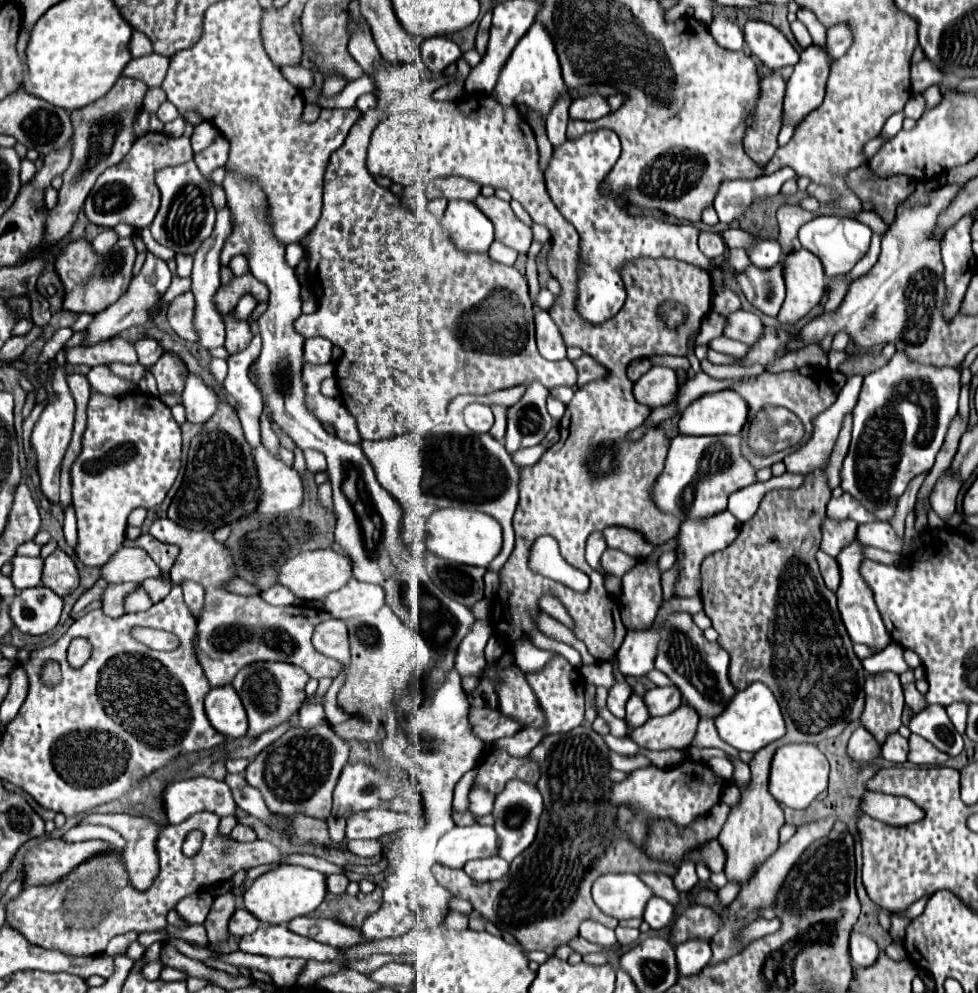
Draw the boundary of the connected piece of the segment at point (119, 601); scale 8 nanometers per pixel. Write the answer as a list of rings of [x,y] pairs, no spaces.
[[[105,588],[101,594],[101,610],[111,616],[111,618],[119,618],[125,614],[123,608],[123,600],[129,592],[133,592],[135,588]]]

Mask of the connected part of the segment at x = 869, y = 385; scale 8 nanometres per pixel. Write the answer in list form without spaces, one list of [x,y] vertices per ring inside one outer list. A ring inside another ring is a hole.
[[[895,352],[883,368],[865,376],[861,396],[853,408],[853,440],[849,446],[849,454],[843,462],[841,486],[853,498],[857,498],[869,512],[873,512],[875,520],[891,522],[897,508],[897,500],[905,492],[909,480],[933,466],[935,456],[943,446],[949,422],[957,414],[959,388],[959,368],[933,368],[927,364],[917,364],[909,360],[905,352]]]

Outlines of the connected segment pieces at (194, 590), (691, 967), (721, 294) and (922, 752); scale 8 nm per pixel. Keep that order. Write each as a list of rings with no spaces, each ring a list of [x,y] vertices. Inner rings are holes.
[[[185,580],[185,582],[181,582],[179,586],[183,588],[185,604],[187,604],[189,610],[193,612],[193,616],[199,616],[199,612],[201,612],[201,608],[203,608],[203,588],[201,588],[201,584]]]
[[[689,940],[675,948],[679,976],[699,974],[711,960],[711,948],[703,940]]]
[[[713,284],[713,310],[721,316],[729,316],[729,312],[735,312],[741,308],[739,296],[729,290],[725,284]]]
[[[917,734],[909,736],[909,754],[907,754],[907,760],[911,764],[917,764],[917,766],[941,766],[947,758],[949,756],[945,756],[943,752],[933,748],[933,744],[923,740],[921,736],[917,736]]]

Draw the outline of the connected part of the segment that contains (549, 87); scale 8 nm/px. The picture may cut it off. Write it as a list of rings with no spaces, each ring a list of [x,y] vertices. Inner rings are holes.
[[[533,24],[529,32],[519,40],[517,48],[513,50],[513,56],[505,62],[505,68],[497,80],[497,88],[493,90],[495,98],[503,106],[517,106],[525,104],[543,116],[549,114],[551,106],[555,104],[559,94],[569,94],[569,88],[565,86],[561,78],[561,68],[559,68],[559,58],[555,52],[555,44],[545,32],[543,24]]]

